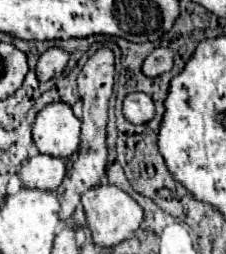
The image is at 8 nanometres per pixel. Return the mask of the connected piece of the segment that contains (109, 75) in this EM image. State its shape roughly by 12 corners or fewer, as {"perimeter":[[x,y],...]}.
{"perimeter":[[98,49],[78,75],[78,151],[56,189],[66,223],[106,175],[114,55]]}

